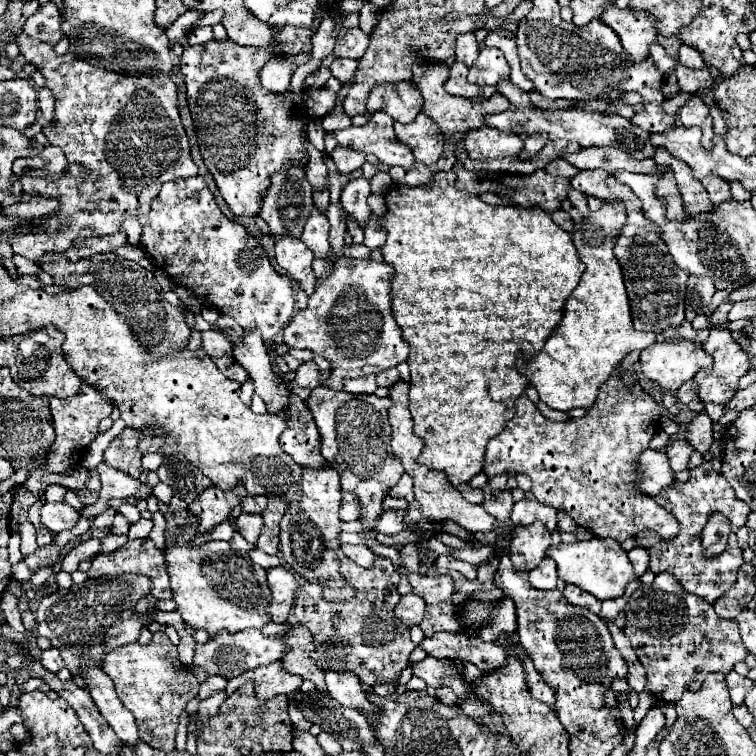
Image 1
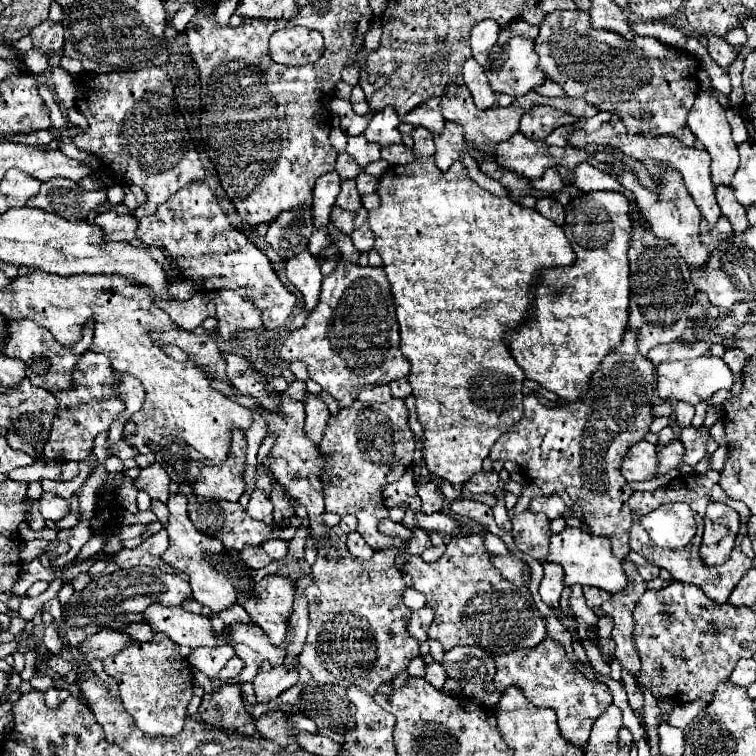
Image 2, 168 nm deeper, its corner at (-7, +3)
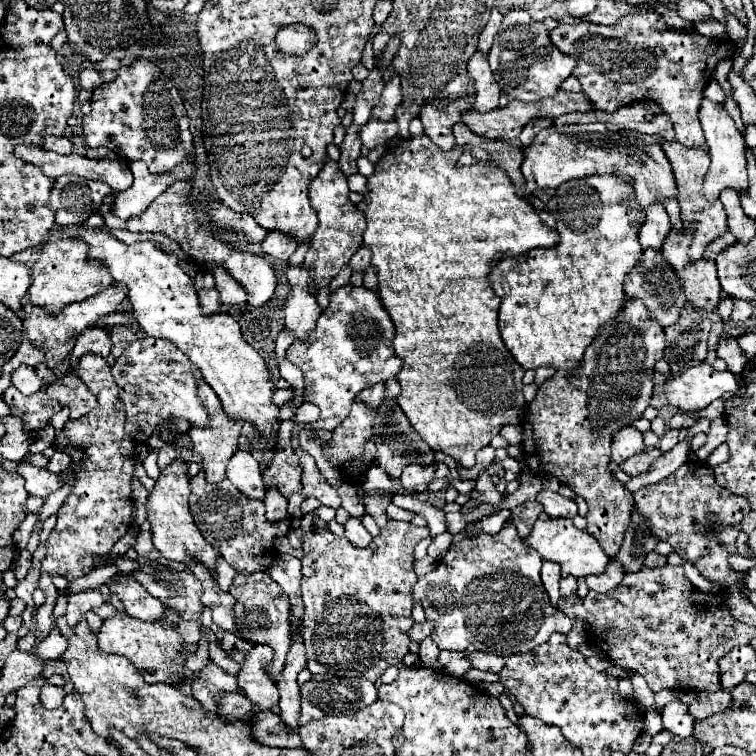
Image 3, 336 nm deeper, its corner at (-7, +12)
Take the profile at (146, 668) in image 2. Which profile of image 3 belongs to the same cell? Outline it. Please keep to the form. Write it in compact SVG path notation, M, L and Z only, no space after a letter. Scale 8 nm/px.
M165 606L165 618L155 622L145 622L139 618L129 616L125 610L107 616L103 620L101 632L97 634L99 648L107 654L121 654L137 668L137 672L143 676L145 682L167 682L173 684L183 678L185 674L185 658L187 654L181 654L179 648L185 642L199 642L201 630L199 624L193 620L183 620L175 608Z

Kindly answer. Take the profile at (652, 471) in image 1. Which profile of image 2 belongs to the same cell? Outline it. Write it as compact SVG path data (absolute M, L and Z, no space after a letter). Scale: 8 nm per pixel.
M645 439L639 441L639 445L633 445L631 453L627 455L627 461L623 461L623 477L633 483L653 479L657 475L657 469L657 447Z

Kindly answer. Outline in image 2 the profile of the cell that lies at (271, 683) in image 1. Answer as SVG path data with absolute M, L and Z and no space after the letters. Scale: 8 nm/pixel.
M265 667L261 669L255 679L255 697L259 703L267 703L277 699L285 689L293 687L299 681L297 669L287 669L287 667Z

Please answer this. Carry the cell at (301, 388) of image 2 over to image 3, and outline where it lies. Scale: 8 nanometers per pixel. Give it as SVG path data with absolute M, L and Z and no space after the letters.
M294 421L280 423L277 450L275 450L273 462L262 475L263 482L267 484L271 480L277 480L277 487L283 496L289 496L293 492L301 492L301 474L303 468L299 464L297 454L291 446L292 430L297 424Z

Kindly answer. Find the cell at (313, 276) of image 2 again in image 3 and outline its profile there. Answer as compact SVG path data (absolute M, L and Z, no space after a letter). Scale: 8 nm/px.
M299 266L299 268L287 268L287 280L289 280L289 294L285 298L285 330L291 330L295 332L295 338L301 340L301 342L307 342L309 340L309 334L315 330L315 324L317 324L317 318L321 316L321 308L315 300L315 296L307 294L307 268Z

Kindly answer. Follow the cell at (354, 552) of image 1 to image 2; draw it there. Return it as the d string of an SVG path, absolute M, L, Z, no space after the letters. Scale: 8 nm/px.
M351 531L351 533L347 535L347 547L349 547L349 551L353 553L353 557L359 557L359 559L365 559L365 561L371 559L373 553L375 553L357 531Z

